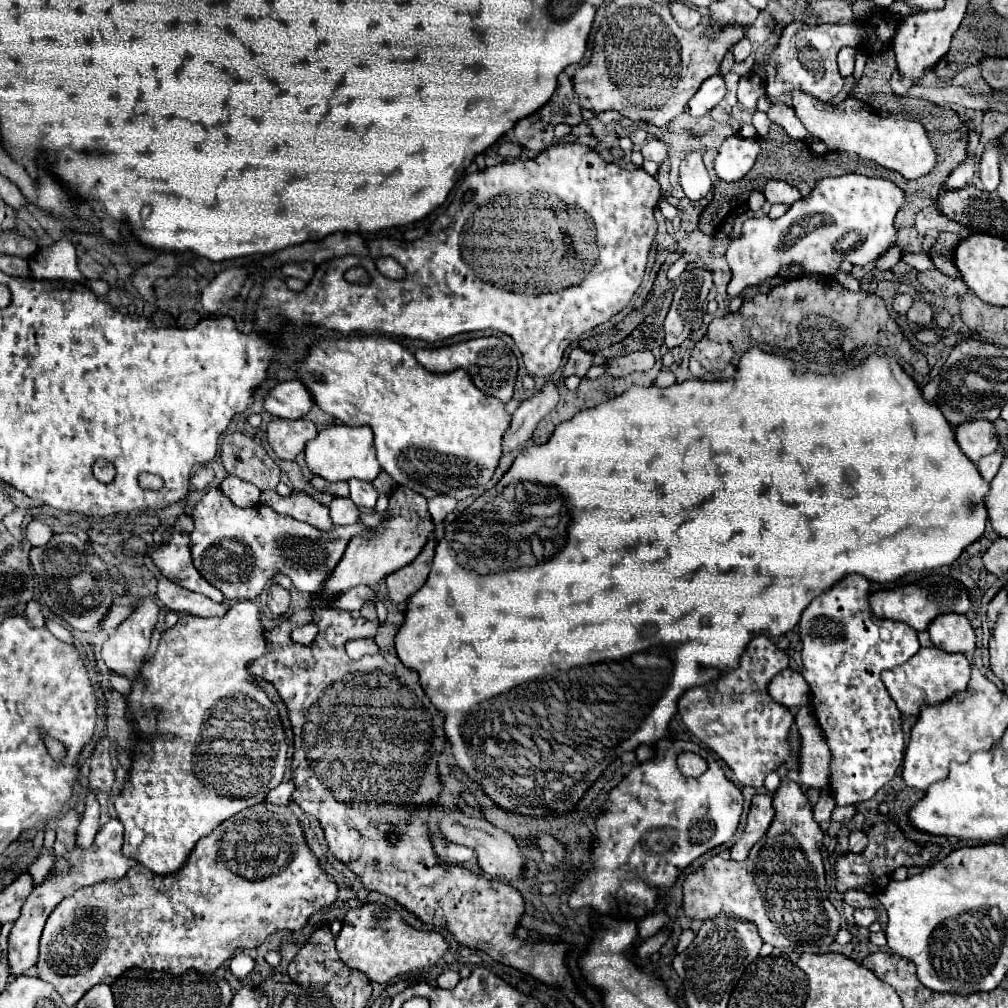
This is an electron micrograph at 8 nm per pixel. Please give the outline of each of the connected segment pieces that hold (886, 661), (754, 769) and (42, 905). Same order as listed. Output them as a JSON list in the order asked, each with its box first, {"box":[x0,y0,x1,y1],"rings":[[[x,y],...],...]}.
[{"box":[799,575,919,807],"rings":[[[847,575],[839,585],[833,585],[827,593],[819,595],[803,611],[799,621],[801,635],[801,669],[799,673],[811,687],[811,711],[819,721],[819,727],[825,735],[825,741],[831,751],[829,761],[829,781],[831,785],[839,783],[835,803],[839,807],[869,801],[875,793],[885,787],[903,763],[903,731],[901,731],[901,713],[889,697],[881,673],[903,665],[919,651],[917,631],[905,623],[875,617],[869,605],[869,581],[859,575]]]},{"box":[677,635,793,787],"rings":[[[759,635],[745,647],[737,669],[729,669],[715,683],[687,689],[677,701],[677,713],[687,729],[727,763],[741,785],[761,787],[765,775],[775,771],[789,755],[787,733],[793,715],[767,693],[767,683],[787,667],[789,657]]]},{"box":[7,819,137,977],"rings":[[[111,819],[97,831],[97,837],[89,849],[73,849],[61,857],[55,857],[57,863],[55,863],[53,873],[43,883],[35,885],[35,889],[31,891],[31,895],[27,897],[27,901],[23,905],[21,917],[15,921],[15,925],[9,933],[7,961],[9,961],[11,977],[25,975],[31,967],[37,965],[39,937],[41,937],[43,925],[45,925],[49,913],[55,909],[55,905],[59,905],[61,899],[69,897],[71,893],[75,893],[77,889],[81,889],[85,885],[95,885],[105,879],[121,879],[121,877],[125,877],[125,873],[131,867],[137,865],[135,859],[129,859],[123,855],[121,847],[123,847],[123,825],[119,819]]]}]

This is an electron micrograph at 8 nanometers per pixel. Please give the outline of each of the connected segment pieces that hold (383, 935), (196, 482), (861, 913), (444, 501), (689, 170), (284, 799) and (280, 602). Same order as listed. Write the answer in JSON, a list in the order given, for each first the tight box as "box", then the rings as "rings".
[{"box":[337,901,449,983],"rings":[[[365,901],[359,907],[347,909],[343,917],[343,929],[337,935],[337,953],[351,969],[359,969],[369,981],[387,983],[399,975],[413,973],[435,965],[449,945],[437,931],[421,931],[409,925],[395,909],[379,901]]]},{"box":[191,467,213,489],"rings":[[[201,467],[199,471],[195,471],[193,473],[193,477],[191,477],[191,489],[205,489],[209,483],[213,481],[213,469],[209,469],[209,467]]]},{"box":[853,909,877,927],"rings":[[[855,909],[853,917],[859,927],[869,927],[877,919],[877,913],[873,909]]]},{"box":[429,497,457,525],"rings":[[[435,497],[429,499],[429,513],[435,525],[441,525],[445,521],[445,517],[455,509],[457,501],[453,497]]]},{"box":[679,153,711,199],"rings":[[[687,153],[679,165],[679,183],[689,199],[703,199],[711,191],[711,179],[703,165],[703,153]]]},{"box":[265,781,295,805],"rings":[[[283,781],[283,783],[279,783],[273,791],[267,793],[265,801],[267,801],[267,803],[273,803],[273,805],[289,805],[293,789],[295,789],[293,781]]]},{"box":[267,585,289,615],"rings":[[[271,585],[267,595],[267,605],[273,611],[273,615],[283,615],[289,609],[289,591],[281,585]]]}]

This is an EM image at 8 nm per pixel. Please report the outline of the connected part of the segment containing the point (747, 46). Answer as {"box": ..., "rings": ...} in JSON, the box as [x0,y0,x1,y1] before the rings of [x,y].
{"box":[733,37,753,61],"rings":[[[743,37],[739,43],[735,43],[733,53],[735,53],[735,61],[745,61],[753,51],[753,45],[749,41],[749,37]]]}

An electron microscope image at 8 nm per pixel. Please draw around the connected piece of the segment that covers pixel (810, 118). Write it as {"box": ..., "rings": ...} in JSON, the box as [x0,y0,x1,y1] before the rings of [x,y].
{"box":[793,91,937,179],"rings":[[[799,91],[793,95],[793,109],[803,123],[803,127],[817,139],[821,139],[829,151],[847,151],[857,153],[863,159],[875,161],[877,165],[901,173],[905,179],[919,179],[931,173],[937,165],[937,153],[929,143],[927,129],[919,121],[911,119],[889,119],[879,117],[871,111],[869,105],[857,99],[845,99],[837,105],[819,101],[811,95]]]}

